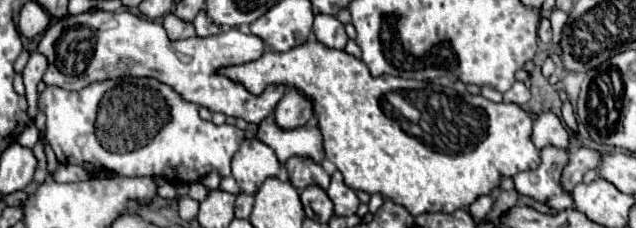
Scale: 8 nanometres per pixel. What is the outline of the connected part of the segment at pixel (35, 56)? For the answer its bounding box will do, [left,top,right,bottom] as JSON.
[22,52,46,121]

